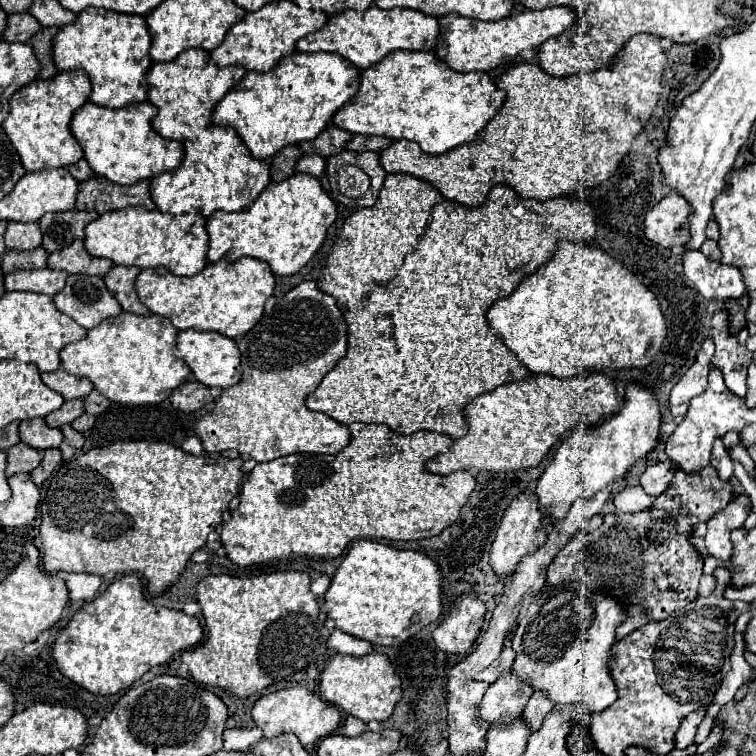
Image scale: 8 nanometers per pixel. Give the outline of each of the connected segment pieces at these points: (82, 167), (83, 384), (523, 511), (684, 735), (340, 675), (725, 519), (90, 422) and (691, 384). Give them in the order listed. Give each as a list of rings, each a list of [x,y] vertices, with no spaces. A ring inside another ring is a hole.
[[[79,160],[77,164],[69,166],[69,172],[71,172],[79,182],[81,182],[83,178],[93,176],[93,170],[91,170],[91,166],[89,166],[89,162],[87,162],[87,160]]]
[[[61,368],[55,370],[55,372],[45,372],[45,374],[41,374],[41,378],[43,378],[43,382],[45,382],[51,390],[59,392],[65,400],[85,398],[85,396],[95,388],[93,382],[89,382],[89,378],[73,376],[73,374],[69,374],[69,372],[61,370]]]
[[[519,494],[511,506],[505,510],[505,516],[499,524],[499,530],[497,530],[497,538],[491,546],[491,566],[493,566],[493,572],[509,582],[509,578],[513,576],[513,570],[517,568],[517,562],[521,562],[521,558],[525,554],[533,554],[533,550],[537,550],[537,546],[543,546],[545,540],[547,540],[547,528],[541,524],[541,510],[537,506],[537,498],[535,494]]]
[[[699,708],[693,714],[689,714],[687,718],[683,718],[683,724],[681,724],[679,732],[675,734],[675,746],[679,750],[685,750],[689,744],[693,744],[695,734],[697,734],[697,728],[699,728],[703,716],[705,716],[705,708]]]
[[[335,654],[325,670],[321,672],[319,692],[323,700],[337,706],[345,714],[351,714],[363,722],[383,722],[393,714],[395,704],[401,700],[401,678],[395,674],[394,666],[385,654],[367,654],[353,657]]]
[[[741,494],[733,498],[725,510],[717,512],[713,518],[707,520],[707,536],[705,544],[711,556],[719,560],[729,560],[733,552],[733,542],[731,542],[731,530],[743,526],[747,514],[751,510],[751,500],[747,494]]]
[[[81,414],[81,416],[77,418],[77,422],[73,422],[73,428],[79,430],[79,432],[87,432],[87,430],[91,430],[91,428],[95,426],[95,422],[97,422],[95,416],[91,416],[91,414]]]
[[[707,338],[701,346],[701,350],[697,352],[697,360],[695,364],[685,372],[685,376],[677,382],[677,386],[671,390],[671,398],[669,398],[669,408],[673,414],[673,422],[679,424],[687,412],[689,400],[703,394],[707,390],[707,376],[711,370],[711,358],[713,358],[713,340]]]

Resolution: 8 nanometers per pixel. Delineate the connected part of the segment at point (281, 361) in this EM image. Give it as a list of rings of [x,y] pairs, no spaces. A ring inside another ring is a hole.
[[[307,280],[293,290],[289,290],[271,312],[265,312],[263,318],[249,330],[245,336],[237,340],[241,350],[241,366],[243,376],[241,382],[225,388],[217,400],[213,412],[203,416],[195,432],[203,442],[207,452],[223,452],[237,450],[241,454],[249,454],[257,462],[275,460],[279,456],[295,454],[295,452],[317,452],[317,454],[337,454],[341,452],[351,438],[351,430],[347,424],[339,424],[337,420],[313,412],[307,408],[307,396],[321,384],[323,376],[347,354],[347,322],[337,306],[337,300],[325,294],[317,280]]]

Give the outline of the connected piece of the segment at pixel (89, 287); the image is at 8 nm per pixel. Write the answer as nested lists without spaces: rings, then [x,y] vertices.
[[[69,276],[65,290],[61,290],[53,302],[63,314],[71,316],[87,330],[95,328],[105,318],[115,318],[123,312],[101,276]]]

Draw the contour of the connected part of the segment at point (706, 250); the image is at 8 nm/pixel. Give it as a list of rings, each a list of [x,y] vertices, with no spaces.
[[[706,239],[701,246],[701,252],[703,252],[707,258],[711,258],[711,260],[720,261],[721,259],[721,252],[717,241]]]

